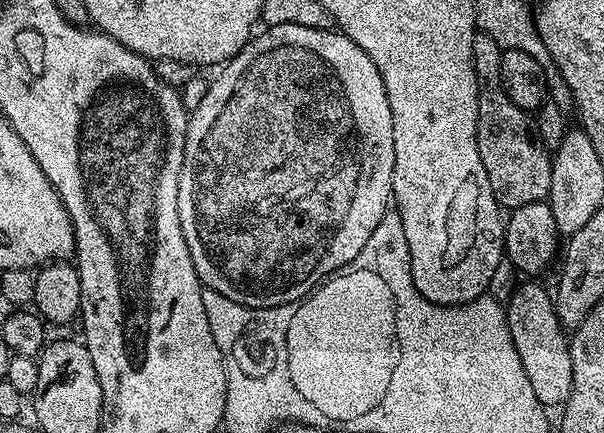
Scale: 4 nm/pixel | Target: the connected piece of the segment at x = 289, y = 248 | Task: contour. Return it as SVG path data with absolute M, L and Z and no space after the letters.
M272 26L246 42L246 46L231 61L221 66L218 78L213 78L208 87L208 95L200 107L190 113L188 135L184 145L184 167L180 173L180 225L188 243L196 275L205 288L220 291L241 305L267 309L277 305L287 305L298 301L307 293L318 288L323 281L338 272L368 243L376 223L386 212L392 201L394 188L392 175L396 163L396 147L392 139L392 107L388 107L388 91L384 91L384 79L376 71L376 63L352 43L340 31L333 28L313 29L302 26Z

